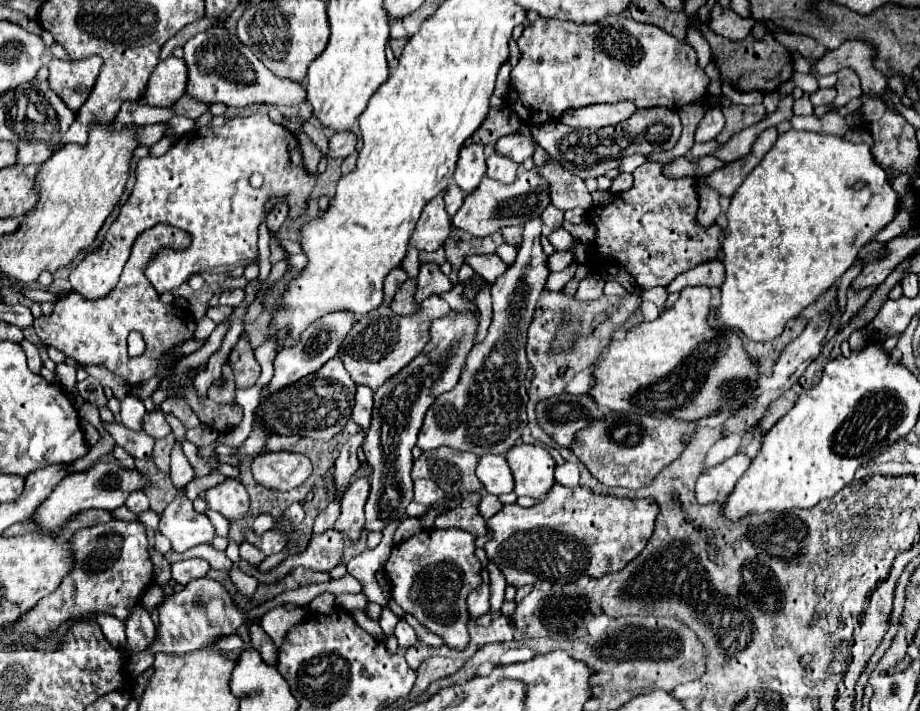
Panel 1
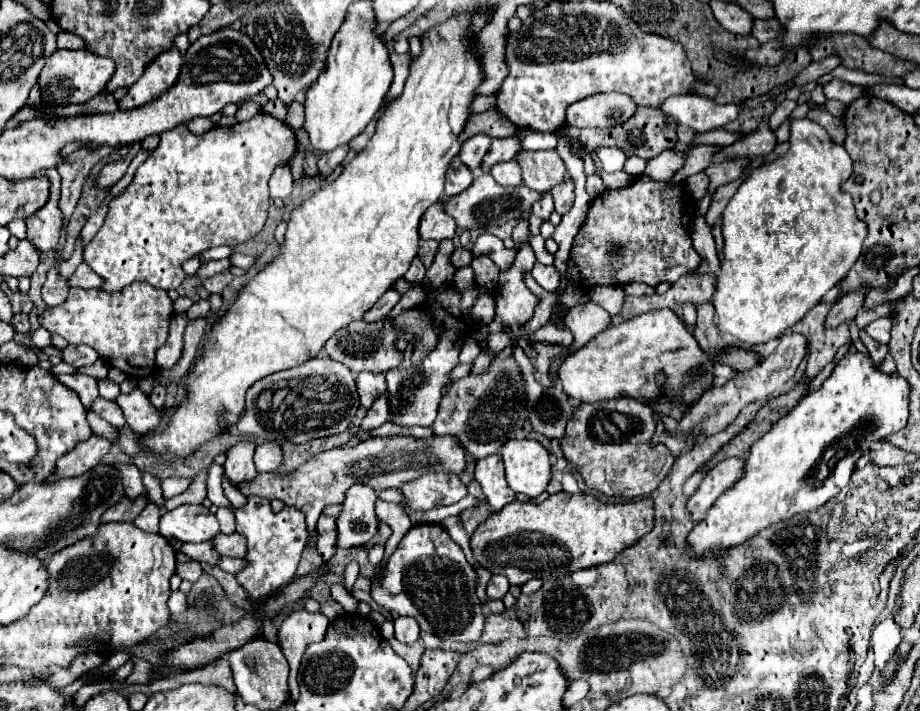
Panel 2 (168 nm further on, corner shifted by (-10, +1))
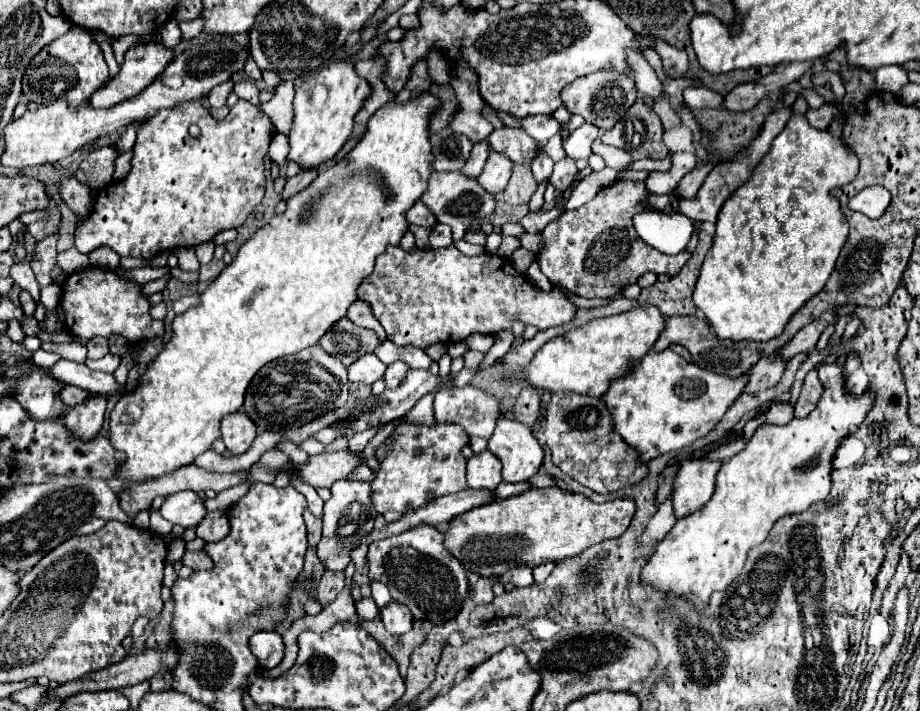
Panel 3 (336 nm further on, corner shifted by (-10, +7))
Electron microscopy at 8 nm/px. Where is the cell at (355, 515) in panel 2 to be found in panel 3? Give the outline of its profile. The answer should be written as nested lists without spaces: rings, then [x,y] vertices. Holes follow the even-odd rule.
[[[336,481],[330,491],[332,497],[324,505],[324,529],[318,543],[318,557],[326,569],[342,571],[350,563],[352,547],[374,529],[378,511],[376,507],[372,507],[372,489],[368,481]]]

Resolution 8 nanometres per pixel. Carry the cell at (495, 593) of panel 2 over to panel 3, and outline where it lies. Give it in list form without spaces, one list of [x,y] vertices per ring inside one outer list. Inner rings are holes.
[[[516,565],[512,569],[508,569],[506,573],[502,573],[498,577],[500,583],[512,583],[516,587],[530,587],[534,583],[534,577],[532,577],[532,569],[530,567],[524,567],[524,565]]]

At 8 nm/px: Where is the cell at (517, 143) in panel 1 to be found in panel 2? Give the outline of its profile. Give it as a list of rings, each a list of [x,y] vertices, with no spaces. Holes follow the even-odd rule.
[[[504,137],[504,139],[492,139],[492,145],[488,149],[488,153],[484,155],[484,161],[482,161],[482,167],[480,171],[482,173],[488,173],[492,165],[496,163],[502,163],[502,161],[510,161],[516,157],[516,153],[520,151],[520,141],[518,137]]]

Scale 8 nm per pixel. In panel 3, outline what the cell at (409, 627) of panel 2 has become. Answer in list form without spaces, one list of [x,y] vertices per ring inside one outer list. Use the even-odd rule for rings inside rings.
[[[392,601],[388,607],[382,607],[382,609],[380,609],[380,615],[382,615],[384,627],[386,627],[392,635],[404,635],[404,633],[412,631],[414,617],[412,617],[412,613],[408,611],[408,607]]]

